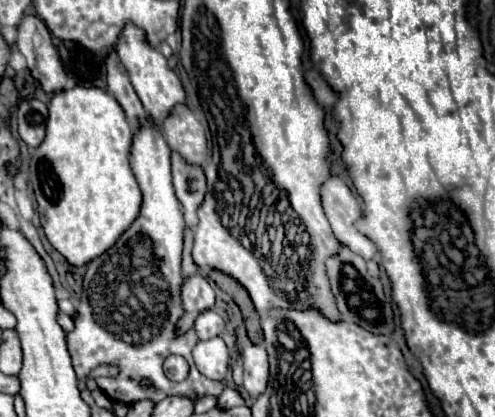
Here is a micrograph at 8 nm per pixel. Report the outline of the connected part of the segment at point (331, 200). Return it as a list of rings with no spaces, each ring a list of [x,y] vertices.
[[[332,172],[330,178],[322,184],[320,198],[324,214],[336,238],[344,242],[352,252],[360,254],[364,260],[374,258],[378,252],[376,246],[354,228],[354,222],[362,216],[362,206],[338,174]]]

